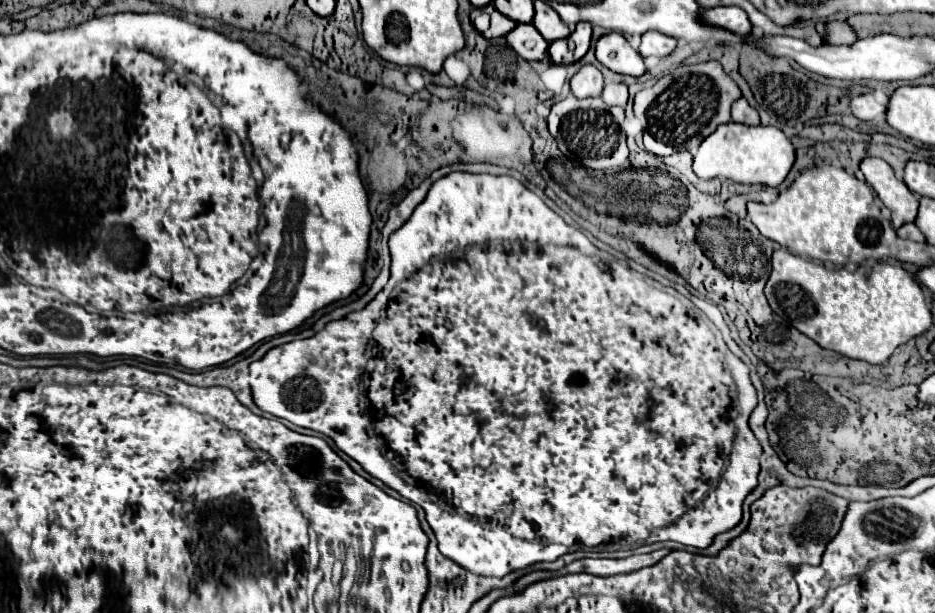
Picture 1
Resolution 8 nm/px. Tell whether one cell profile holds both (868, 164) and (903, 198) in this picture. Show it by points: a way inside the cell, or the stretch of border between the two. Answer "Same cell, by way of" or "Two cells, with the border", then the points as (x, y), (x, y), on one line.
Same cell, by way of (885, 181)

